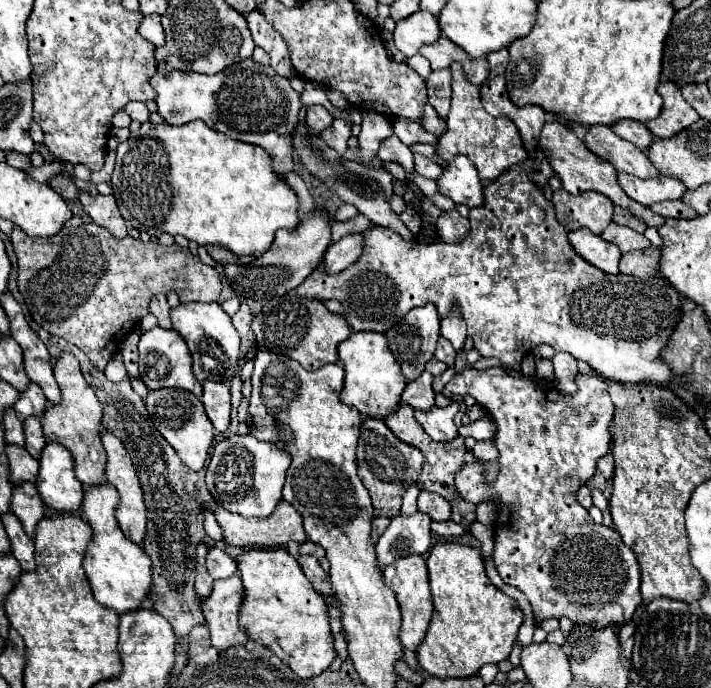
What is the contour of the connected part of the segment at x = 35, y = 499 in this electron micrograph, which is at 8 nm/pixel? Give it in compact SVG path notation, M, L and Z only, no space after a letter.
M22 482L22 484L14 486L10 508L22 522L24 532L28 536L34 536L36 524L44 516L44 504L42 504L40 496L36 494L36 486L32 482Z

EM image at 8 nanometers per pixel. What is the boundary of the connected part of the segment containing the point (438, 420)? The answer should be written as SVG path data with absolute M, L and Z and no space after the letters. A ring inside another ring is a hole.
M452 402L446 408L432 406L432 410L428 410L428 412L414 410L414 416L420 422L420 426L424 426L426 434L432 440L436 440L436 442L448 442L448 440L456 438L456 434L458 434L456 424L454 424L454 416L456 416L458 408L460 408L458 402Z

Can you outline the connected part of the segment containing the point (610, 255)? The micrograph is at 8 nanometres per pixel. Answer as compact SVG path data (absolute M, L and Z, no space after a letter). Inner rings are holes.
M584 228L570 232L568 242L592 266L600 268L606 274L618 274L618 260L622 254L614 244L604 242L600 236Z

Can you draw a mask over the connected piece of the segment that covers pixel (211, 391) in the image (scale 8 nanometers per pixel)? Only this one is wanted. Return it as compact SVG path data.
M204 382L202 404L206 416L218 432L226 432L230 424L230 388L224 382Z

